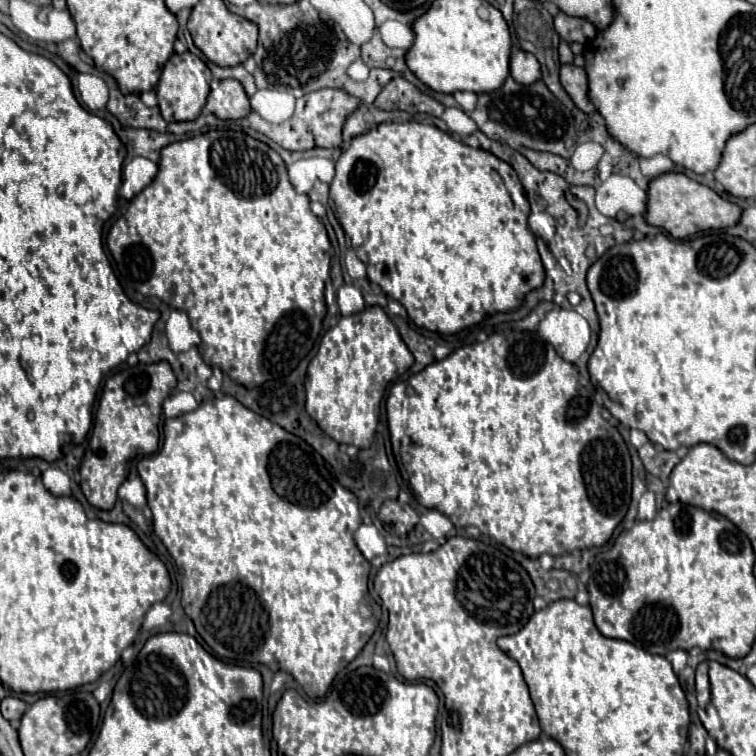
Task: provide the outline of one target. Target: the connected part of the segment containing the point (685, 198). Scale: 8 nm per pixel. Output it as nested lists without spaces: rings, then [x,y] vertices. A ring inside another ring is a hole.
[[[664,173],[650,181],[646,221],[650,225],[666,229],[674,239],[688,239],[698,231],[706,229],[734,227],[740,221],[740,217],[742,217],[742,207],[724,201],[710,187],[700,185],[682,173]]]

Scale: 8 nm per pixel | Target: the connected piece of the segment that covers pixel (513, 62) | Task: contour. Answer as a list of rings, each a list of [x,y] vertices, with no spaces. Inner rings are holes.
[[[514,51],[510,55],[510,75],[514,81],[520,81],[520,85],[536,83],[540,79],[540,63],[532,53]]]

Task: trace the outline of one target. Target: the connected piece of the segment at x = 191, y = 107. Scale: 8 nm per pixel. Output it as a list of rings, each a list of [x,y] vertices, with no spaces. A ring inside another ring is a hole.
[[[190,51],[182,53],[182,55],[174,53],[168,59],[168,63],[164,65],[162,77],[160,77],[160,83],[156,89],[158,107],[160,107],[162,117],[168,123],[172,123],[172,121],[194,121],[206,103],[206,97],[210,93],[210,81],[212,81],[212,73],[200,57],[192,55]]]

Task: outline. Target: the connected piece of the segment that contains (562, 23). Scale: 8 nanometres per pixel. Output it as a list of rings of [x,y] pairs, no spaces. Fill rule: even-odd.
[[[562,11],[554,17],[554,29],[568,43],[574,43],[574,41],[590,43],[596,37],[596,33],[598,33],[598,29],[588,19],[570,17],[570,15],[562,13]]]

